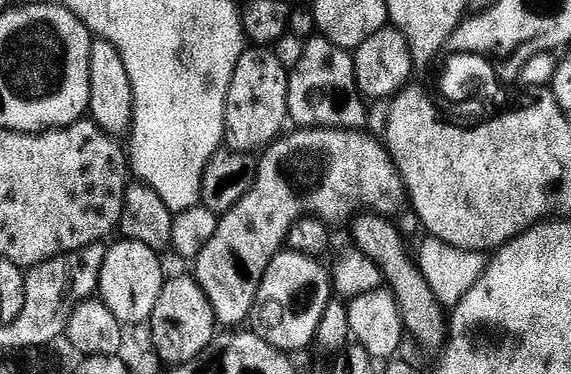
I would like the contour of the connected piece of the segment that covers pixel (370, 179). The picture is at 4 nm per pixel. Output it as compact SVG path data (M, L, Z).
M308 128L305 130L294 130L294 133L283 135L281 138L274 141L269 148L261 153L258 160L258 180L255 182L249 194L237 204L233 210L226 213L218 221L218 229L216 234L212 236L212 242L208 242L208 246L204 246L204 250L199 254L196 263L193 265L192 272L196 277L198 284L202 288L202 292L208 298L208 302L214 311L214 319L222 326L242 326L242 324L251 319L254 310L254 299L258 293L260 282L264 278L264 274L268 270L268 266L272 262L272 258L276 258L278 252L283 251L286 243L286 235L292 230L292 226L297 220L304 220L307 218L317 218L323 222L331 222L330 220L346 220L349 221L351 217L359 211L357 210L361 204L367 204L367 209L373 210L378 214L394 214L398 207L403 203L407 203L408 197L406 194L406 185L402 182L402 176L399 174L397 168L394 166L394 159L391 158L389 152L381 143L378 144L370 136L365 136L365 131L359 130L357 132L341 132L336 128Z

